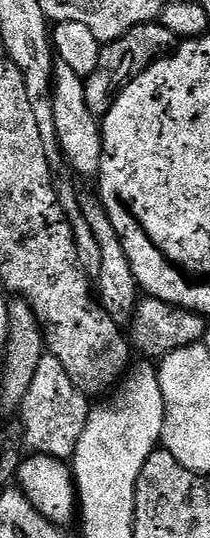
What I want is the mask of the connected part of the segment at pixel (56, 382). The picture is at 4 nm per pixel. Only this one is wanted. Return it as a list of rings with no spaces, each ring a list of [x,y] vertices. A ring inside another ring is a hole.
[[[46,356],[38,360],[34,380],[30,380],[30,388],[18,411],[23,445],[29,446],[28,450],[37,454],[61,460],[71,459],[78,444],[78,436],[82,436],[89,409],[89,399],[81,394],[78,388],[74,388],[74,384],[70,384],[70,376],[66,376],[62,364],[58,364],[56,358]]]

